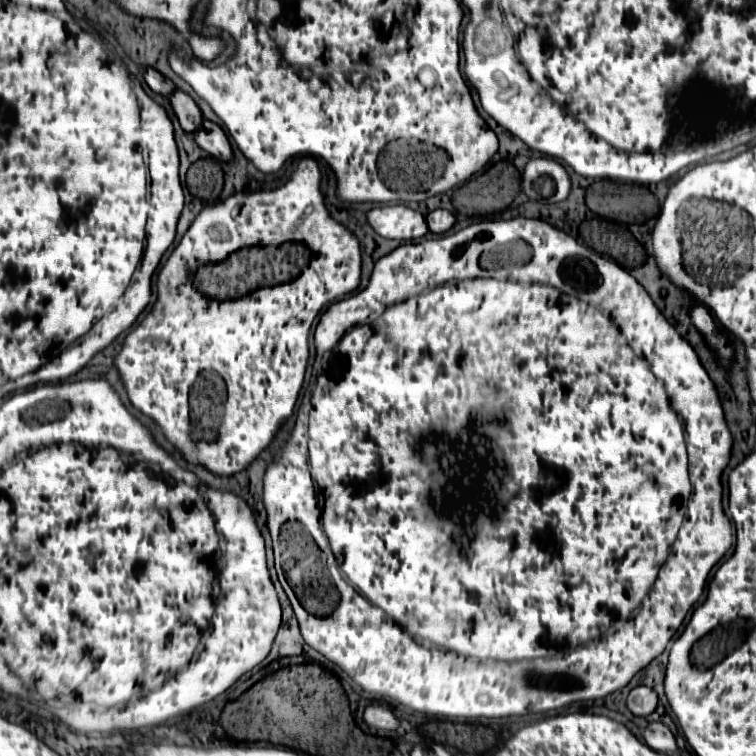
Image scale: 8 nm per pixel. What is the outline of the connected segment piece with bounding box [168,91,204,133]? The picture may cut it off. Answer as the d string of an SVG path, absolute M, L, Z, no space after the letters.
M174 91L174 95L170 95L168 99L174 107L174 113L176 113L182 129L186 133L194 133L198 129L198 125L202 125L202 121L204 121L202 111L196 105L196 101L190 95L186 95L184 91Z

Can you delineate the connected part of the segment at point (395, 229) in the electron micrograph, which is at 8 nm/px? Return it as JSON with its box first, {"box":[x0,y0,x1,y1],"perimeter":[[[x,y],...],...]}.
{"box":[368,205,428,241],"perimeter":[[[384,205],[368,211],[370,227],[384,239],[410,241],[424,237],[428,233],[428,225],[422,213],[406,207],[406,205]]]}

